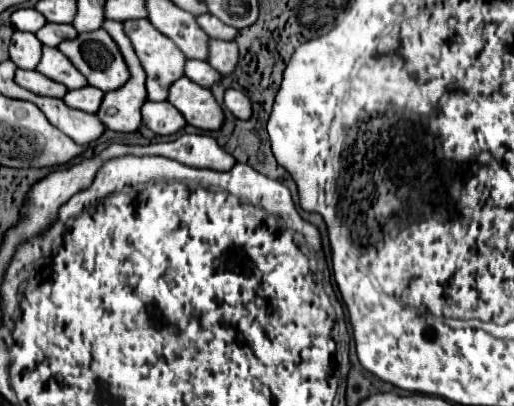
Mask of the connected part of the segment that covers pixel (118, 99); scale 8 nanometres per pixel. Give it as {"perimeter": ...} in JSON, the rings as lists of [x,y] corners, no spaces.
{"perimeter":[[[103,20],[103,30],[115,40],[115,44],[119,46],[123,58],[125,58],[125,64],[129,68],[129,80],[117,88],[117,90],[111,90],[105,94],[103,102],[101,102],[101,108],[97,112],[97,118],[109,128],[109,130],[117,130],[117,132],[135,132],[139,126],[141,126],[141,106],[143,102],[147,100],[147,92],[145,92],[145,72],[139,64],[139,58],[135,56],[133,48],[131,48],[131,42],[127,40],[125,32],[123,32],[123,26],[115,20]]]}

